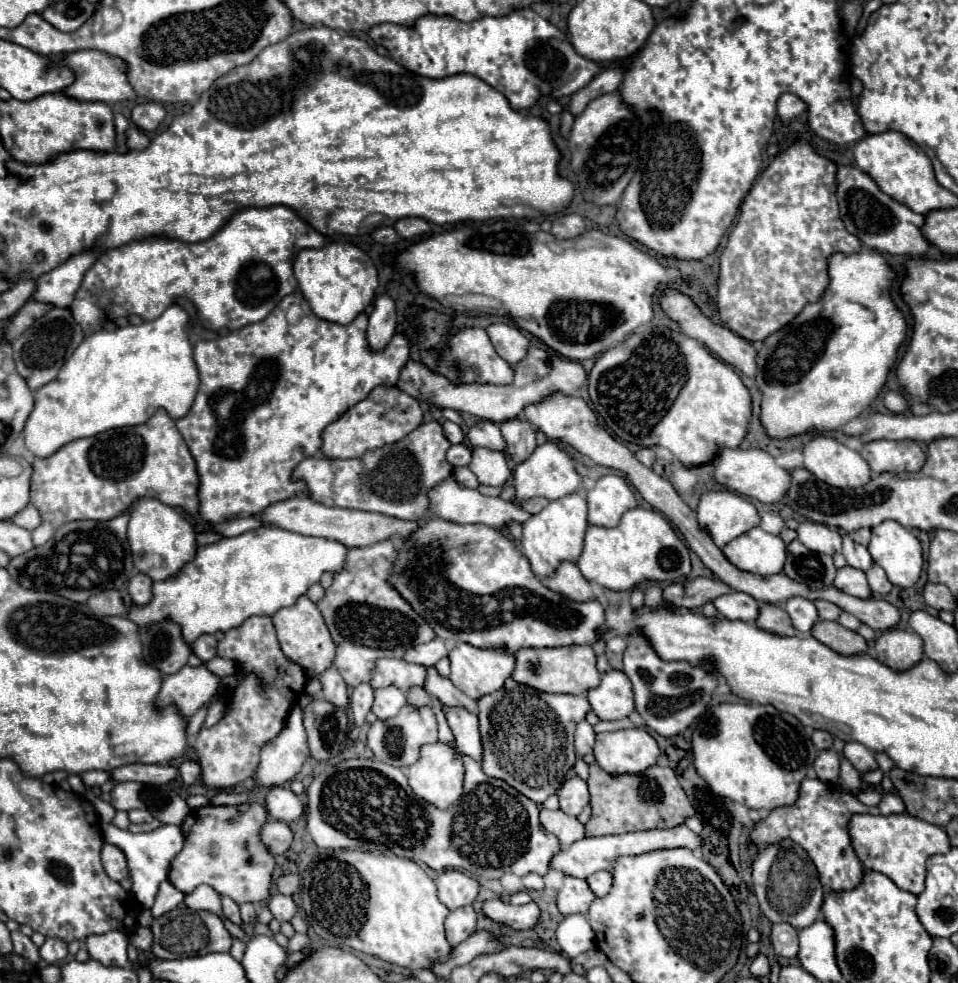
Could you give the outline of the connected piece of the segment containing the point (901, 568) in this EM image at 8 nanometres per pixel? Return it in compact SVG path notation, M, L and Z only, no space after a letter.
M883 521L871 531L873 535L867 549L873 561L885 569L893 585L911 587L923 569L919 539L895 521Z

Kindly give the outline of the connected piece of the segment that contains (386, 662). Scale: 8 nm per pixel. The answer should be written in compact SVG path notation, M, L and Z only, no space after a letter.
M377 659L369 685L373 689L395 685L407 691L413 685L421 687L423 675L427 675L427 669L423 665L413 665L403 659Z

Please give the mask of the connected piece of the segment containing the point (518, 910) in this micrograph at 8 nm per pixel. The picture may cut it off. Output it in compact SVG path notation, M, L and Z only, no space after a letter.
M489 899L483 903L483 915L511 929L533 929L539 921L539 907L535 903L511 905L501 899Z

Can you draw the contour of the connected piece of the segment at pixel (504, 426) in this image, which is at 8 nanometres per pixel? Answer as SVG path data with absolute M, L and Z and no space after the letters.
M515 417L511 421L501 423L501 433L507 443L507 451L515 463L523 463L537 447L537 429L525 417Z

